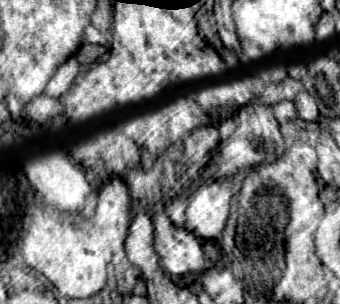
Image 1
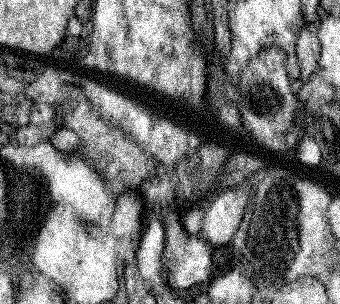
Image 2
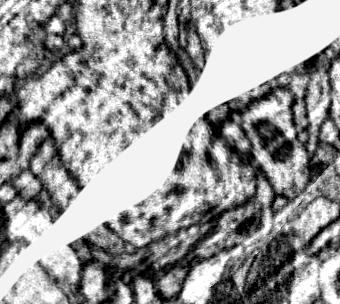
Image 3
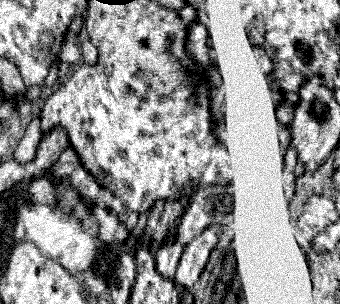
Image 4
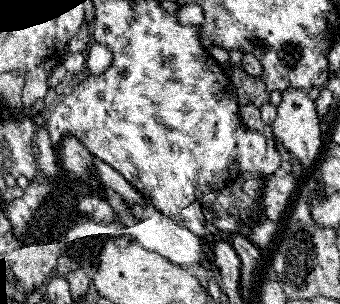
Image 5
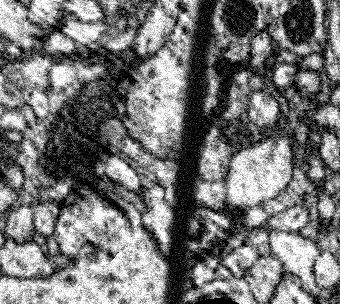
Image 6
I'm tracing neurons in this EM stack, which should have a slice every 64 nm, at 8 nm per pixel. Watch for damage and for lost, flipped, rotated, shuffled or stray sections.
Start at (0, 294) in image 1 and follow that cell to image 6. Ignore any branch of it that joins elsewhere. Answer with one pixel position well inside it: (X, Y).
(20, 224)

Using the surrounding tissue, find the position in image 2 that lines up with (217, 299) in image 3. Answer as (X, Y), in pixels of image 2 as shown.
(217, 264)

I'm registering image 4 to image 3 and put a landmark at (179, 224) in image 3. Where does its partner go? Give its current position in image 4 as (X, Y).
(166, 197)

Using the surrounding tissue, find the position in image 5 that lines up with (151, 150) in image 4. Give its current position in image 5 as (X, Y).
(182, 143)

